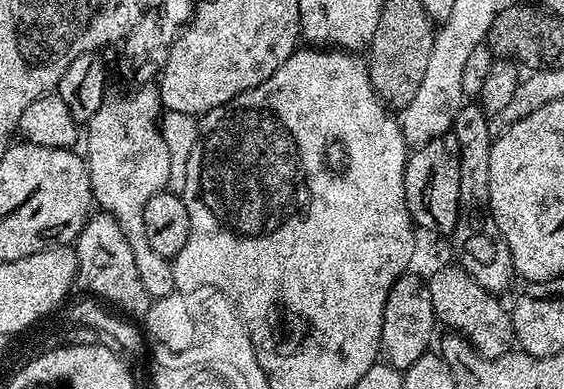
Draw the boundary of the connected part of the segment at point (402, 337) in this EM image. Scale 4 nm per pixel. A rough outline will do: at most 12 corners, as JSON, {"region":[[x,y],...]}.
{"region":[[426,281],[389,288],[379,353],[397,371],[428,353],[437,327]]}

